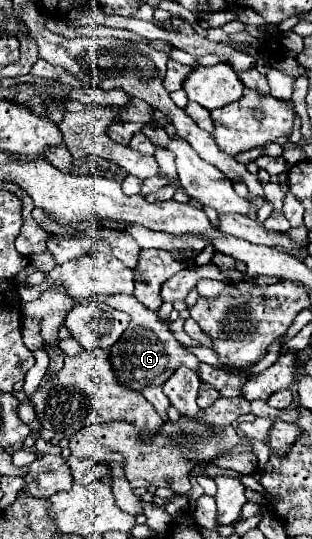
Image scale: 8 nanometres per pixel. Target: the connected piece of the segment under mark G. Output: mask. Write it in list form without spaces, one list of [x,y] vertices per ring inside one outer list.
[[[97,296],[95,300],[99,302],[107,302],[111,308],[123,310],[131,316],[131,324],[127,326],[127,330],[123,332],[121,340],[117,340],[111,350],[109,350],[109,362],[113,366],[113,372],[117,376],[117,380],[125,386],[125,388],[147,388],[147,386],[163,386],[163,382],[173,374],[173,370],[183,364],[191,368],[196,374],[199,370],[200,361],[185,348],[181,348],[181,344],[175,340],[175,336],[169,332],[165,322],[159,322],[157,314],[147,310],[143,304],[137,302],[137,298],[133,296]]]

